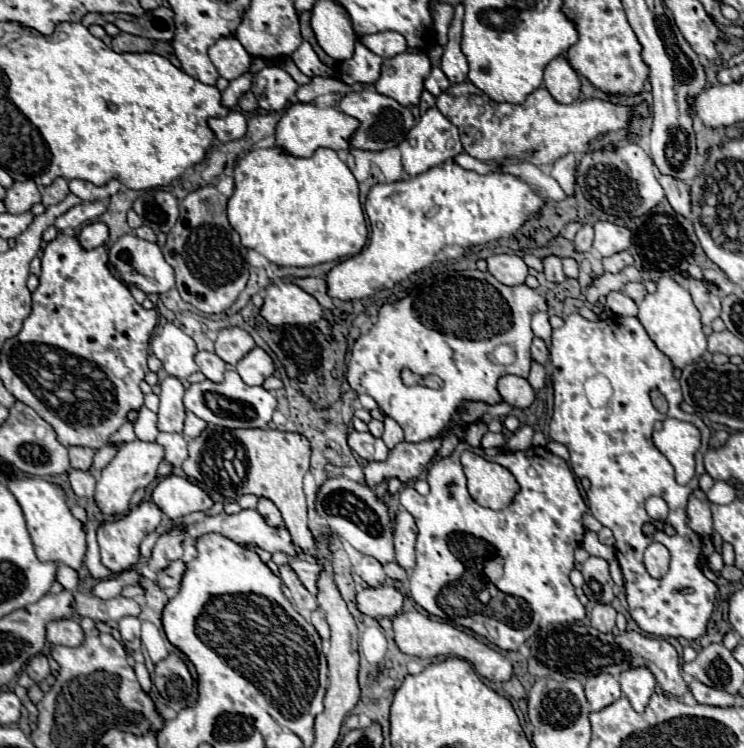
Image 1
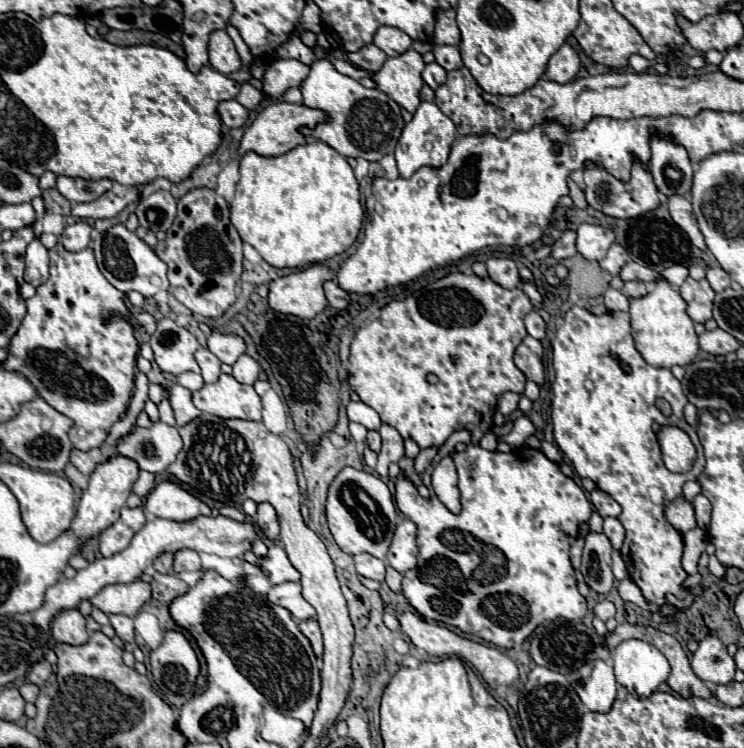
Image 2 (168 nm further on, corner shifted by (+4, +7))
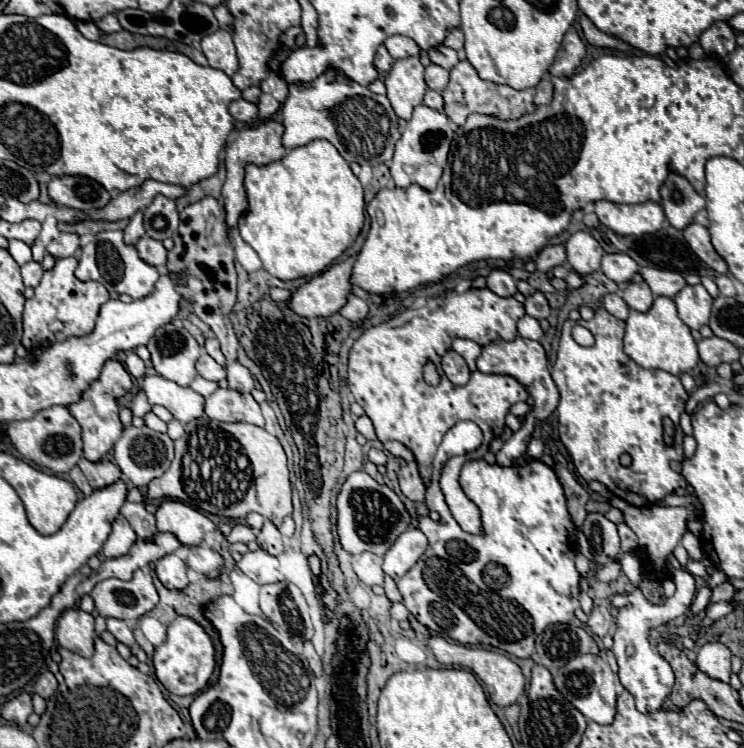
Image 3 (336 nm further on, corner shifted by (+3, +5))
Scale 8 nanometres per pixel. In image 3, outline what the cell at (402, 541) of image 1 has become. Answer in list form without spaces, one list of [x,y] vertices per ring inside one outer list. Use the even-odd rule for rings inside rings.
[[[407,529],[403,535],[399,535],[393,547],[385,553],[383,571],[397,581],[419,561],[425,549],[427,549],[427,537],[423,535],[423,531]]]

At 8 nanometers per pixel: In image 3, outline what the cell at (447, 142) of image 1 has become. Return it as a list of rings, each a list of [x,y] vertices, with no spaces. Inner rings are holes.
[[[417,105],[413,109],[413,117],[407,123],[405,131],[401,133],[401,139],[395,145],[395,155],[391,159],[391,177],[397,187],[409,187],[411,183],[419,185],[425,191],[435,191],[443,167],[447,163],[449,147],[453,139],[453,129],[449,125],[449,119],[445,113],[429,109],[427,105]]]

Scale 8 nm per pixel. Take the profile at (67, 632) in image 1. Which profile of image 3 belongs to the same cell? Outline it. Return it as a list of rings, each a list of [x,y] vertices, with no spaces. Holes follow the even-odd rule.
[[[67,609],[57,621],[55,637],[61,647],[81,655],[91,657],[93,655],[93,617],[81,609]]]

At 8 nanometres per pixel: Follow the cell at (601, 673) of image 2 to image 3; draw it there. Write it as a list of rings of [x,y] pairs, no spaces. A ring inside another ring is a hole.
[[[577,655],[569,659],[563,667],[553,675],[553,683],[557,691],[577,709],[587,721],[595,721],[599,725],[609,725],[616,715],[617,677],[613,675],[609,663],[599,655]]]

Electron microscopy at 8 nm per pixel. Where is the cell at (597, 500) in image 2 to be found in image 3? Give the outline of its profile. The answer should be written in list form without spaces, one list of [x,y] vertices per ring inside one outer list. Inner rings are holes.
[[[619,497],[611,499],[611,505],[621,509],[625,515],[625,523],[635,531],[635,535],[639,537],[639,547],[645,549],[647,557],[649,557],[649,567],[653,571],[653,577],[657,579],[665,569],[665,559],[669,553],[673,553],[673,549],[679,545],[683,533],[685,533],[685,521],[689,517],[697,517],[699,511],[693,503],[689,505],[681,505],[681,507],[657,507],[657,505],[647,505],[647,507],[635,507],[625,503]]]

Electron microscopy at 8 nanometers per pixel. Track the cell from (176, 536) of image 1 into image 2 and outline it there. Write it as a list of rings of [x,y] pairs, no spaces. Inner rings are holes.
[[[162,553],[156,561],[154,561],[154,569],[158,573],[170,573],[172,569],[172,553]]]

